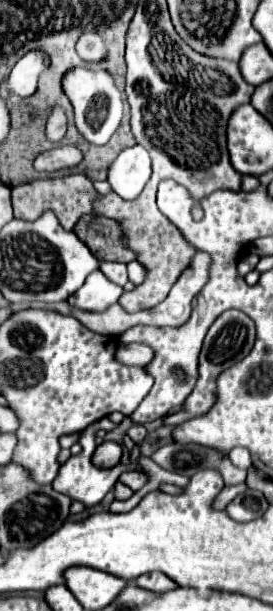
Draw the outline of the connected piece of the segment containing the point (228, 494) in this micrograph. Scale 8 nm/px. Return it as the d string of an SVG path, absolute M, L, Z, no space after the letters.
M243 483L243 485L235 485L235 487L225 487L221 493L219 493L219 497L215 499L215 509L225 509L231 501L233 501L233 497L237 497L239 493L243 493L243 491L247 491L247 485Z

